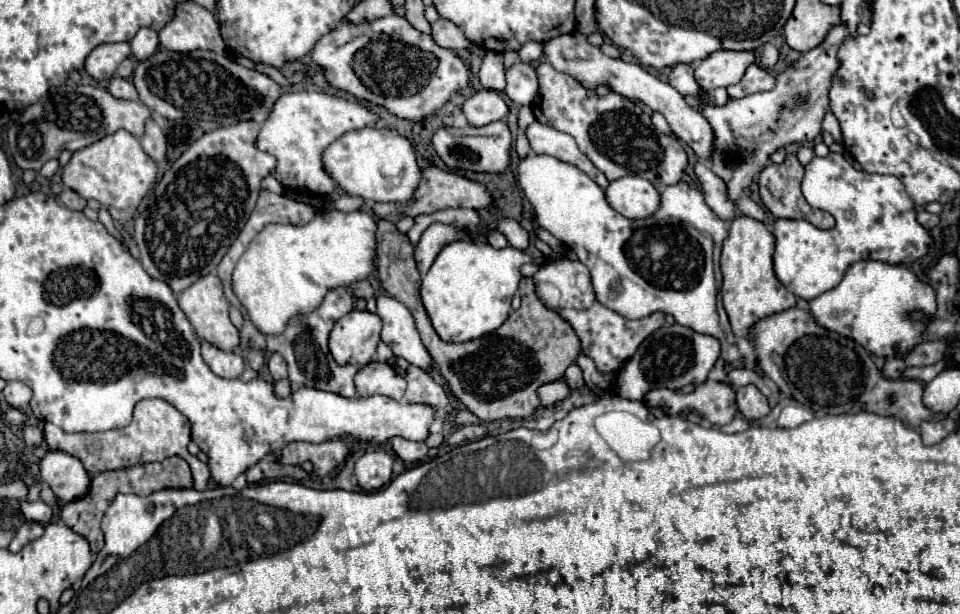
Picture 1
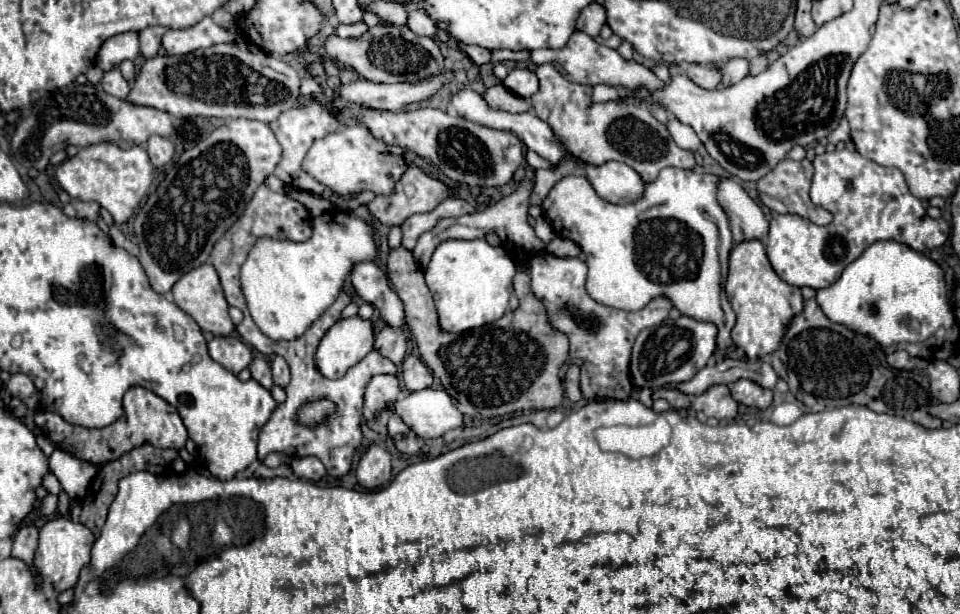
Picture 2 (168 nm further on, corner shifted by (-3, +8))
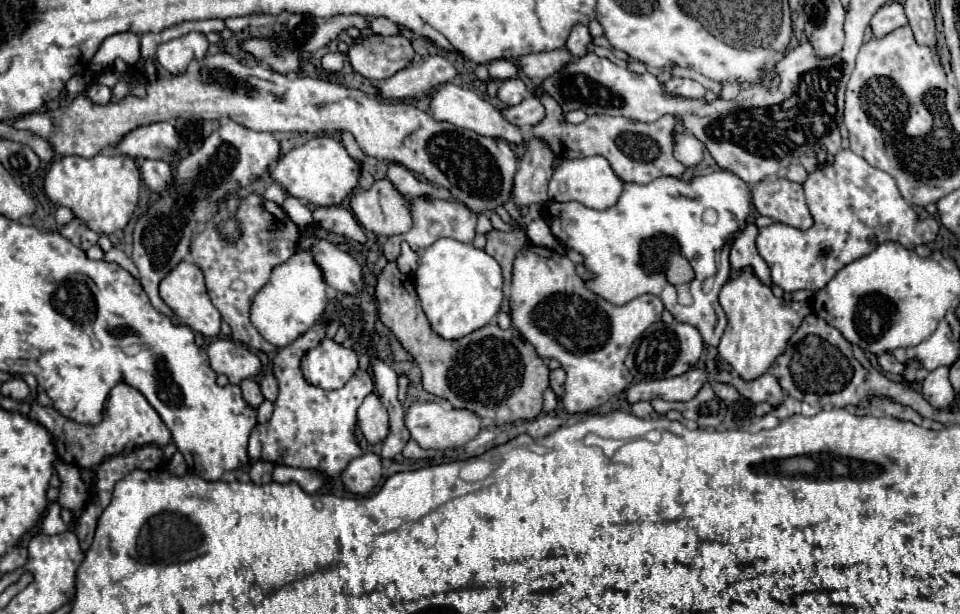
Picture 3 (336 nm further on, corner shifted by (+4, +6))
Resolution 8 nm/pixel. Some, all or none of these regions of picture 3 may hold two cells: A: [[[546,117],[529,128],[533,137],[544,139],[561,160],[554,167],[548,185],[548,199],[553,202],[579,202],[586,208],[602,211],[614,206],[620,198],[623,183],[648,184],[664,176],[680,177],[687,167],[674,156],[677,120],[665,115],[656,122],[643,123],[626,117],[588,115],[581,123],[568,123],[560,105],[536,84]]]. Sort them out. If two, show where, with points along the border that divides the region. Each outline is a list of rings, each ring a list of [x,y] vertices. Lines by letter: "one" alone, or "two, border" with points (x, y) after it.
A: two, border (561, 159), (563, 157), (573, 158), (601, 155), (623, 182)

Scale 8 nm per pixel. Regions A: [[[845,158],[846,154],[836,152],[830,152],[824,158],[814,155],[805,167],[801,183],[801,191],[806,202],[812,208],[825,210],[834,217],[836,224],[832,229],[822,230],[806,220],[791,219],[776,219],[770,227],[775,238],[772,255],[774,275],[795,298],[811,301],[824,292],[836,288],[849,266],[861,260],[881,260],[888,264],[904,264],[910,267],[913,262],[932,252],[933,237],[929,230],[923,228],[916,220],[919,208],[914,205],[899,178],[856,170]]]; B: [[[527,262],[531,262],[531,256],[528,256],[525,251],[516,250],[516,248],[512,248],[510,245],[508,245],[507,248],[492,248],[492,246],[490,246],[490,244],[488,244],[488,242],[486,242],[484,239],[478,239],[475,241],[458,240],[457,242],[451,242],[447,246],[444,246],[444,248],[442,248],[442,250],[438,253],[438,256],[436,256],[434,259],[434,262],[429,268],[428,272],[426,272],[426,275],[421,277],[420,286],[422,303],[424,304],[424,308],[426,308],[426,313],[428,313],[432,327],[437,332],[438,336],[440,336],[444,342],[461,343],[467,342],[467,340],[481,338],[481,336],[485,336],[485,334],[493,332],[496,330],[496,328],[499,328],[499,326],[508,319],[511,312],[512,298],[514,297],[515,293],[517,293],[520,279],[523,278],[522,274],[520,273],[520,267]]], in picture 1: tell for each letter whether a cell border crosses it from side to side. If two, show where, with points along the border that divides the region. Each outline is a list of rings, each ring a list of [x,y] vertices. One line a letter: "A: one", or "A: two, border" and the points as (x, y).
A: one
B: one

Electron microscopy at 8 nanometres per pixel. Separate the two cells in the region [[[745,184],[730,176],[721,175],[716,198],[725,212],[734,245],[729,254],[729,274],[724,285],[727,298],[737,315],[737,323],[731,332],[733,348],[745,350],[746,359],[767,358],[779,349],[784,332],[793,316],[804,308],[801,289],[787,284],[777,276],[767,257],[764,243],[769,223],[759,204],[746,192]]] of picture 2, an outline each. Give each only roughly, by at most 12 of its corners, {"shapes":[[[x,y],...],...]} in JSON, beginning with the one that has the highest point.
{"shapes":[[[721,175],[716,198],[734,243],[764,240],[769,223],[745,184]],[[763,240],[734,243],[724,285],[746,359],[779,349],[801,289]]]}

